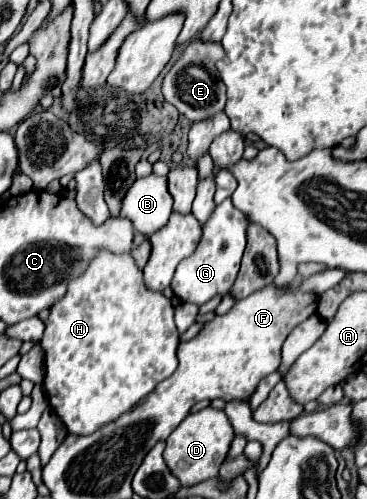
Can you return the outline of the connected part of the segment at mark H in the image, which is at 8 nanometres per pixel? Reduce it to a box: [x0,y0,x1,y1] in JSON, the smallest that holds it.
[41,250,179,436]

